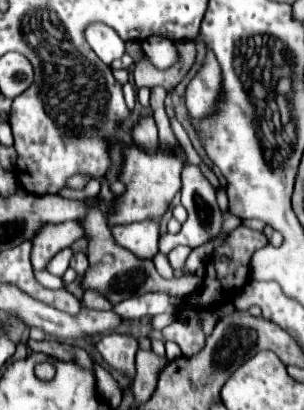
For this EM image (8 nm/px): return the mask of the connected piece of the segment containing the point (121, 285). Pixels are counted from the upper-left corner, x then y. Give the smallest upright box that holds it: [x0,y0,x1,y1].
[78,206,203,306]

